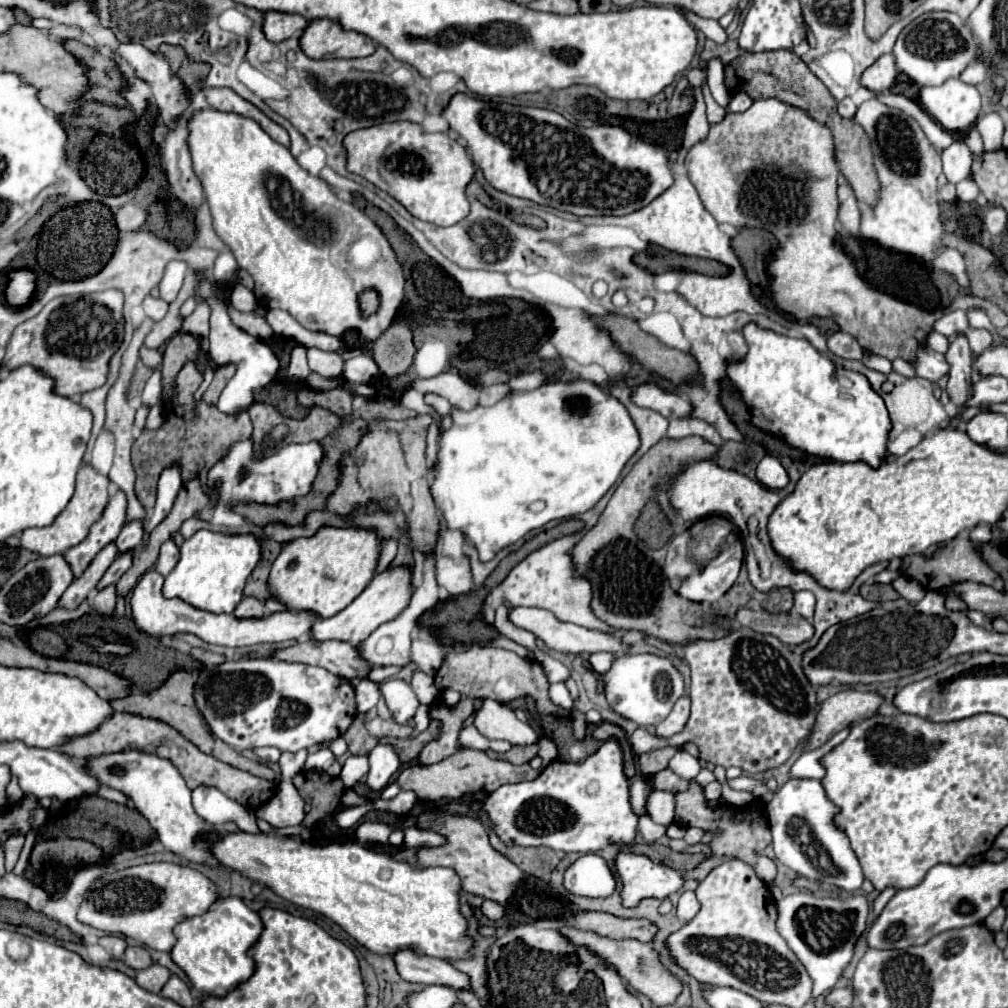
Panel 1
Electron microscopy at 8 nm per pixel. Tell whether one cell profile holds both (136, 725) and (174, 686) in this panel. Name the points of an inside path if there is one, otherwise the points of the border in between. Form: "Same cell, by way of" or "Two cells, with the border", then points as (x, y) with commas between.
Two cells, with the border (115, 711), (162, 720), (162, 722), (173, 726), (182, 736), (185, 736), (190, 742), (198, 746), (202, 752), (211, 755), (216, 754)

